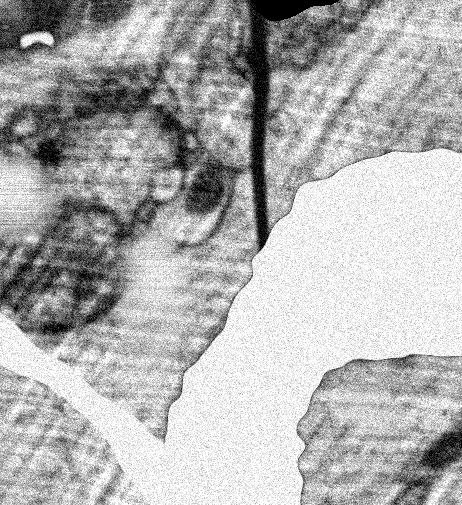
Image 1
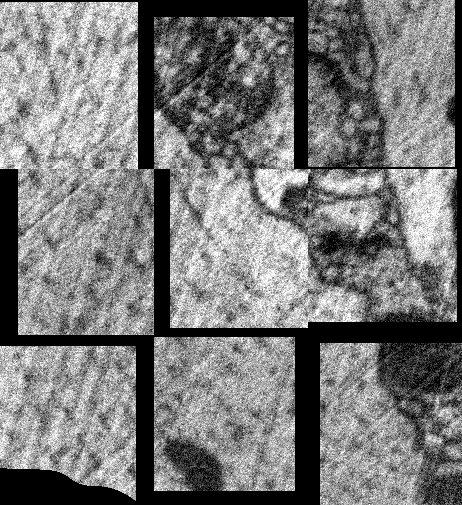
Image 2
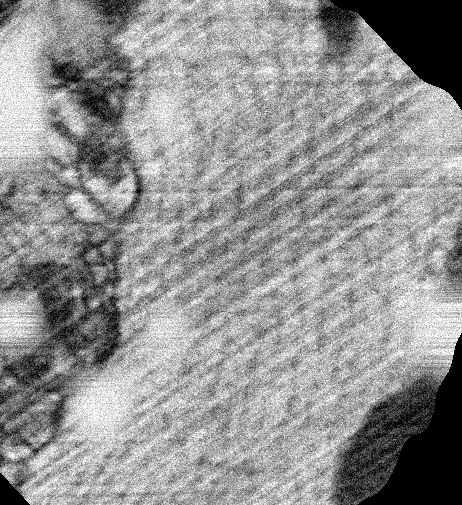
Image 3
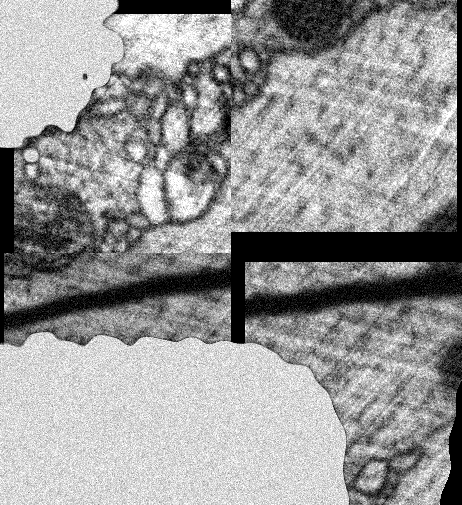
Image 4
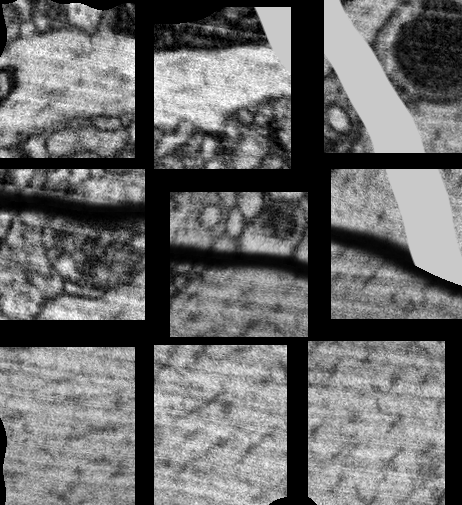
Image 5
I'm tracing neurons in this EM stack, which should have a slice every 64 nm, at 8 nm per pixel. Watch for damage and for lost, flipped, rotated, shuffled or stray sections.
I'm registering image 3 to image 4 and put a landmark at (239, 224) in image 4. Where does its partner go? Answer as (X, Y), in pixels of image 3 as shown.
(208, 172)

